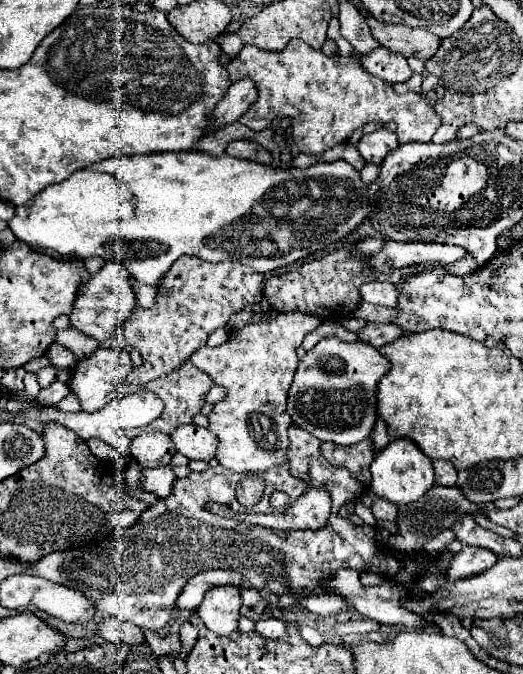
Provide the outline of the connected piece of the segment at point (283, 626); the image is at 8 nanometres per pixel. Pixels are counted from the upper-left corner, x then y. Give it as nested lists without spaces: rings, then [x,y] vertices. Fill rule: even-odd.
[[[260,619],[260,621],[256,621],[256,631],[262,637],[280,639],[280,637],[284,637],[284,633],[288,633],[288,623],[282,619]]]

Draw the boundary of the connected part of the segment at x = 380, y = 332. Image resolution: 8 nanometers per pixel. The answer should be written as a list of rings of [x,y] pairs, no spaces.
[[[368,323],[366,329],[358,333],[360,341],[366,341],[378,349],[396,341],[402,335],[404,335],[404,329],[400,329],[396,323]]]

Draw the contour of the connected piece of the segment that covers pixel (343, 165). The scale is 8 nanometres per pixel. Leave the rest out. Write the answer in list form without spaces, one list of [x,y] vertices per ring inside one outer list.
[[[182,151],[182,153],[156,153],[156,155],[130,155],[130,157],[114,157],[114,159],[106,159],[96,163],[96,167],[92,169],[80,169],[76,173],[72,173],[68,179],[56,183],[56,185],[48,185],[42,193],[38,193],[28,205],[16,207],[16,213],[12,217],[12,231],[14,235],[26,243],[28,247],[32,247],[34,251],[40,253],[54,253],[58,257],[64,259],[90,259],[90,257],[102,257],[106,261],[116,261],[120,265],[124,265],[138,283],[144,285],[158,285],[162,281],[162,275],[172,267],[172,263],[182,257],[182,255],[198,255],[204,261],[240,261],[246,263],[248,267],[260,271],[260,273],[268,273],[272,269],[280,269],[288,263],[294,263],[306,255],[312,255],[316,251],[320,251],[322,247],[342,239],[346,233],[350,233],[358,223],[362,223],[362,219],[368,215],[368,197],[366,197],[366,187],[360,181],[360,175],[356,169],[352,169],[352,165],[348,165],[346,161],[334,161],[334,163],[316,163],[308,169],[272,169],[270,165],[260,165],[254,161],[244,161],[244,159],[236,159],[230,155],[220,155],[220,157],[212,157],[206,155],[202,151]]]

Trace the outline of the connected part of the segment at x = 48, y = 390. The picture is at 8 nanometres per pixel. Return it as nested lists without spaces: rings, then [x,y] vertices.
[[[55,381],[48,387],[42,388],[36,400],[46,406],[53,406],[70,392],[70,389],[66,385],[59,381]]]

